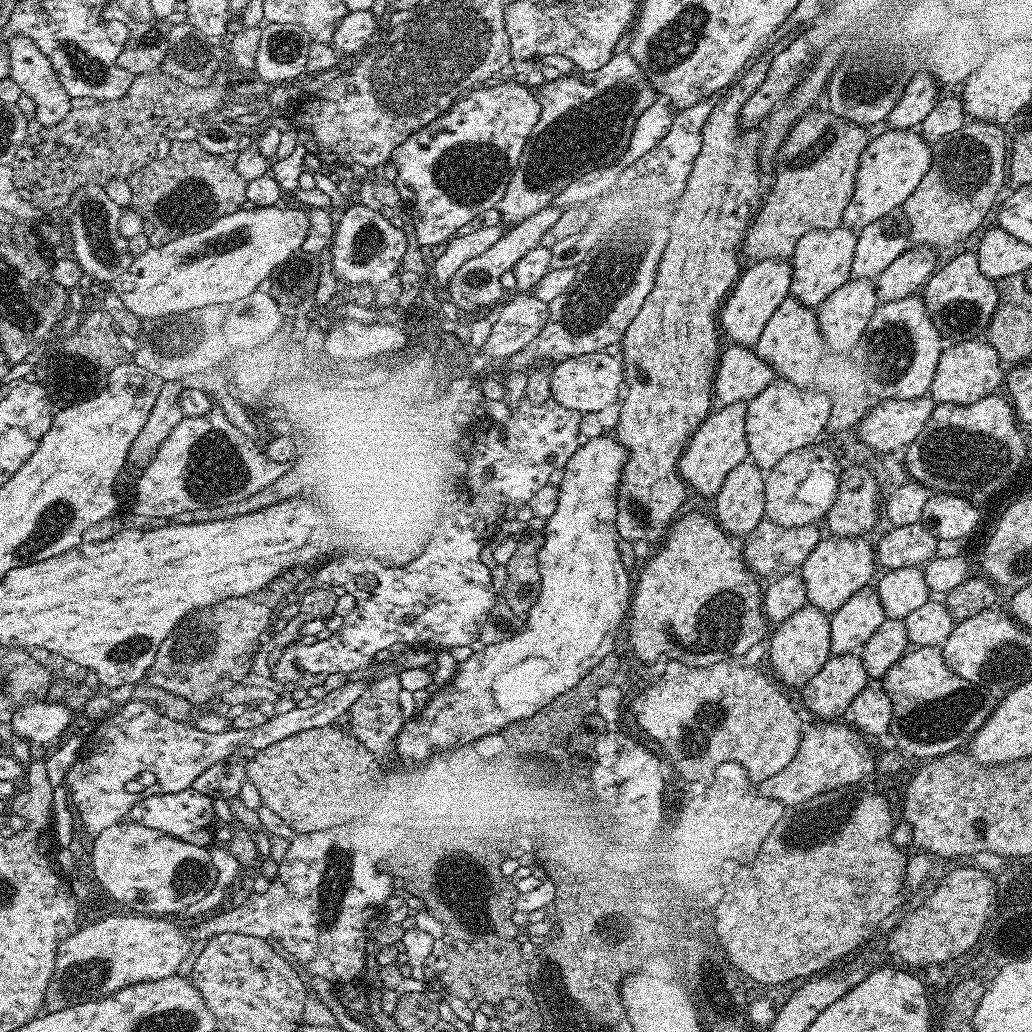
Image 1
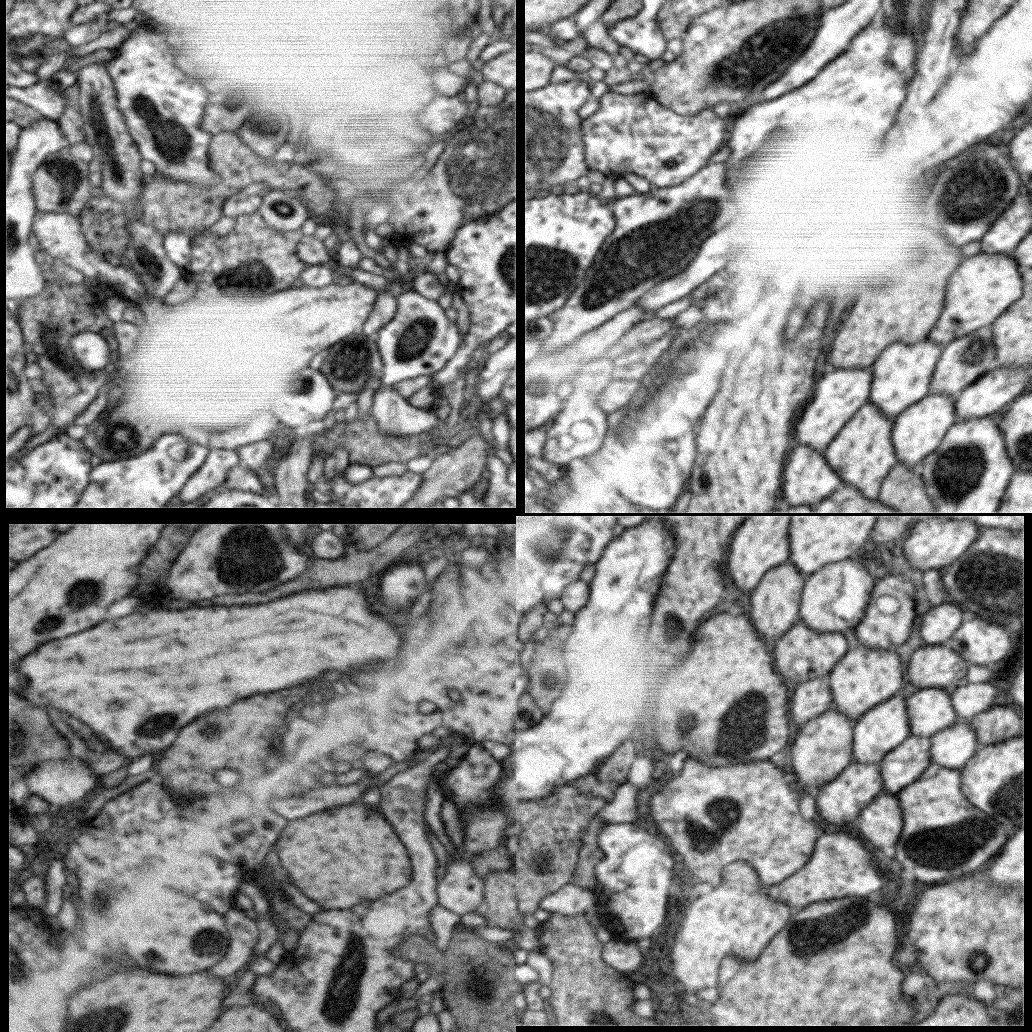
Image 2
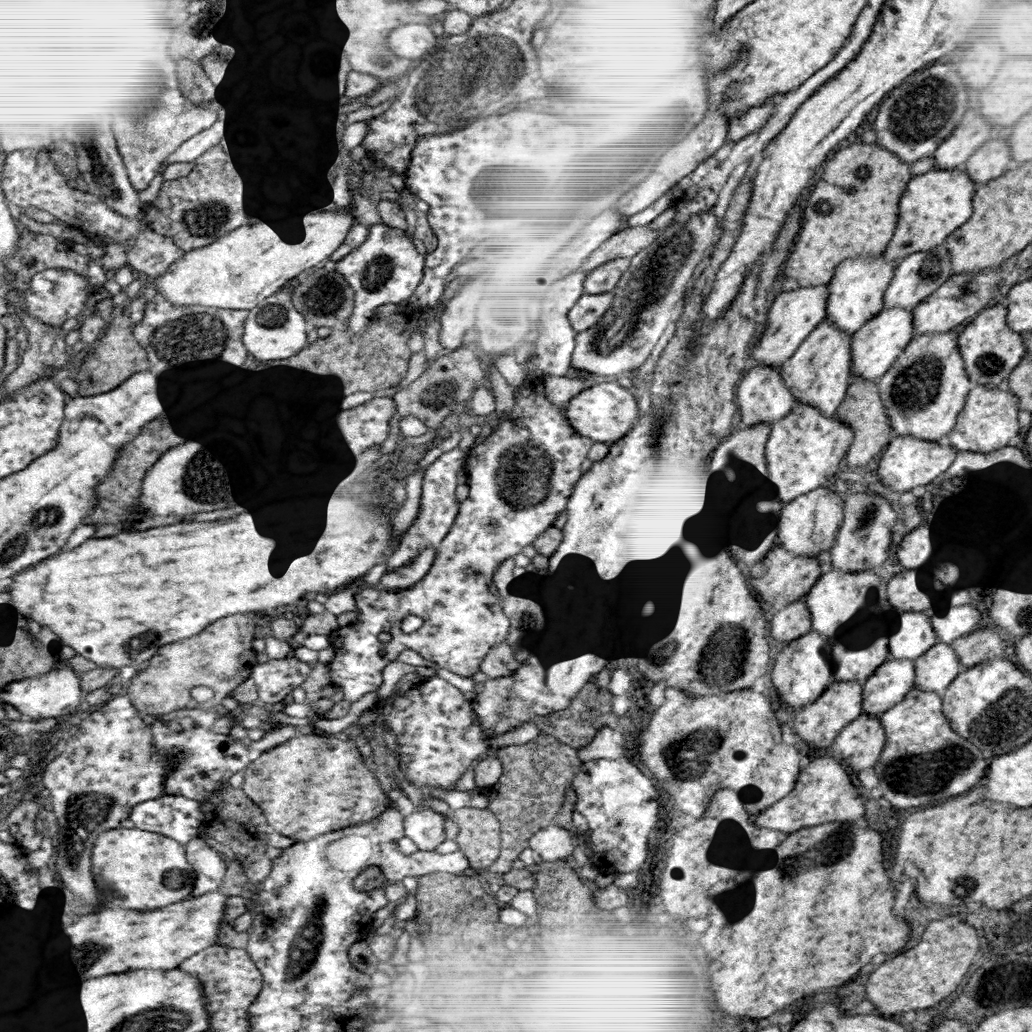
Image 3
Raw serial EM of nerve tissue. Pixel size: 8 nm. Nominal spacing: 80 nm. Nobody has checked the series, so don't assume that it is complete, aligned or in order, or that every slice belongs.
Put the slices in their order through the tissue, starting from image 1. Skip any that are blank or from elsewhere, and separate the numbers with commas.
1, 2, 3

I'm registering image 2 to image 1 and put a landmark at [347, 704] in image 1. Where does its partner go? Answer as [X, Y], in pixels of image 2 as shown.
[377, 787]

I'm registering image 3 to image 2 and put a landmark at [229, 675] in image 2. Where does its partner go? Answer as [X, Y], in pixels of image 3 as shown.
[202, 593]

